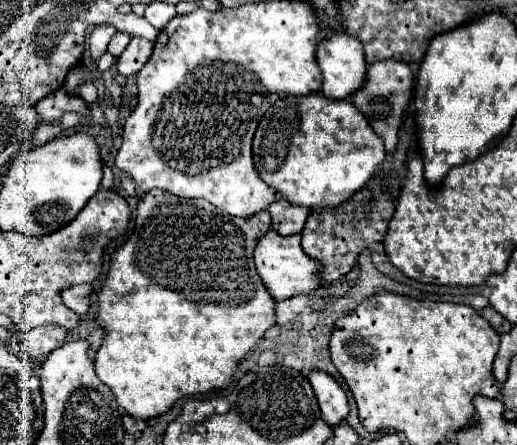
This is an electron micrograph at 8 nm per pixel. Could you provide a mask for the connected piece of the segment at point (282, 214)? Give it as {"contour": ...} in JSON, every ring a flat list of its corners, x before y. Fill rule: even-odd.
{"contour":[[285,200,273,202,267,210,271,214,271,230,275,230,279,236,299,234,311,212,311,210,301,210,301,206,293,206]]}

